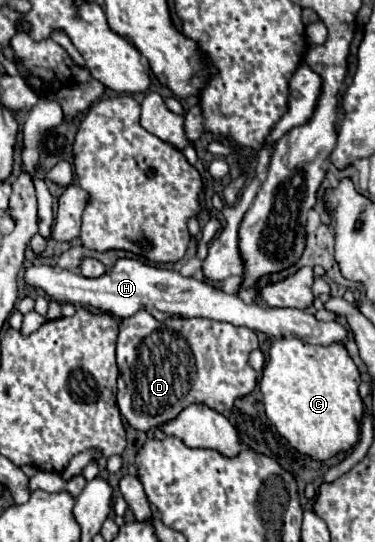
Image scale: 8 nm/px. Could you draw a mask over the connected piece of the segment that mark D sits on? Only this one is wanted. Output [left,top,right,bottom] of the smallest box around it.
[116,311,258,431]

